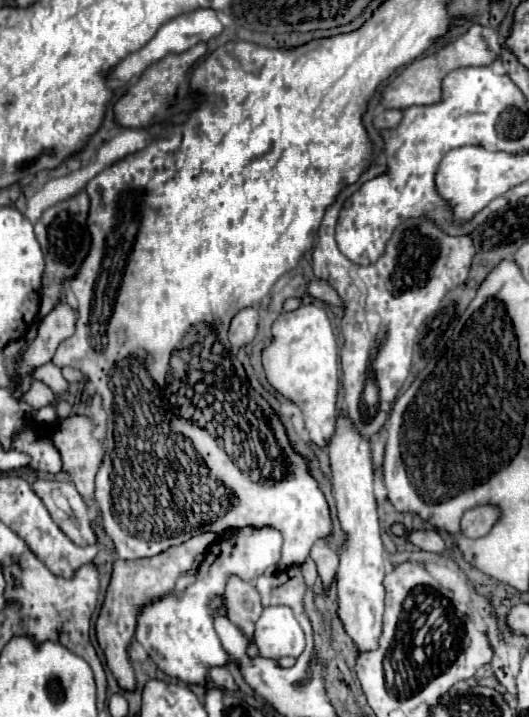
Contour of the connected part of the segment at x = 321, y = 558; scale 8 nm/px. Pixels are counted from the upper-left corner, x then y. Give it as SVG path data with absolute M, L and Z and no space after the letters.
M323 542L315 544L313 550L311 550L311 558L313 558L313 562L317 564L317 572L319 572L319 578L321 578L321 582L323 582L323 590L325 590L325 592L329 590L331 582L335 580L339 556L341 556L341 548L333 550L333 548L329 548L327 544L323 544Z

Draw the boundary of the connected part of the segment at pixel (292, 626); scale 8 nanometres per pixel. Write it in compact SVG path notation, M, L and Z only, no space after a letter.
M283 606L263 610L263 616L255 624L253 638L257 638L259 654L267 658L299 656L305 648L305 638L299 622L295 616L291 616L291 610Z

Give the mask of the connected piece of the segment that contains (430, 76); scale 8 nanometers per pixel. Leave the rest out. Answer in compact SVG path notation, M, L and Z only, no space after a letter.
M475 24L469 28L467 34L463 34L455 42L443 46L439 52L429 54L429 56L421 56L419 60L405 66L405 70L399 76L395 76L389 82L389 86L383 90L381 104L385 108L401 108L401 110L415 106L415 104L437 104L437 102L441 102L441 82L449 72L453 72L461 66L489 66L497 58L499 58L499 54L493 52L485 44L485 40L481 36L481 26Z

